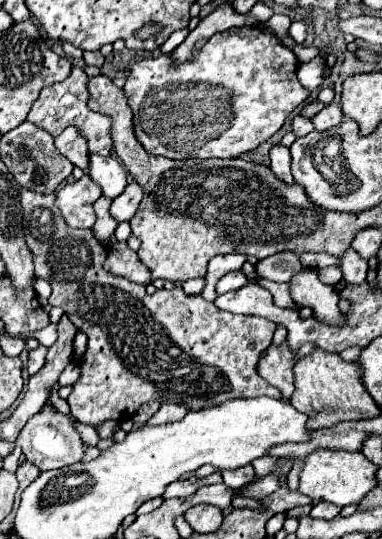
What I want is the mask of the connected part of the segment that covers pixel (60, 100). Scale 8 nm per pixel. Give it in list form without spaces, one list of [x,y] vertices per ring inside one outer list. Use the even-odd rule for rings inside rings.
[[[75,67],[65,81],[49,85],[49,87],[43,89],[43,93],[39,95],[39,99],[33,103],[27,119],[31,123],[35,123],[37,127],[45,129],[53,137],[57,137],[65,127],[73,125],[73,127],[77,127],[79,135],[87,139],[87,145],[89,145],[91,153],[109,157],[111,151],[113,151],[111,137],[109,137],[111,121],[109,121],[109,117],[101,117],[101,113],[93,113],[91,109],[87,109],[87,97],[89,97],[89,93],[87,93],[87,81],[89,81],[89,77],[85,75],[85,71]]]

